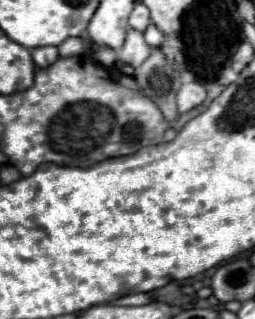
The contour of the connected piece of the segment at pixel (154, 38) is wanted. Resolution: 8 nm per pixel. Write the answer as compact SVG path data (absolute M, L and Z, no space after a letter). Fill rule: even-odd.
M150 25L146 31L144 31L144 39L150 47L160 47L162 45L162 33L156 25Z

